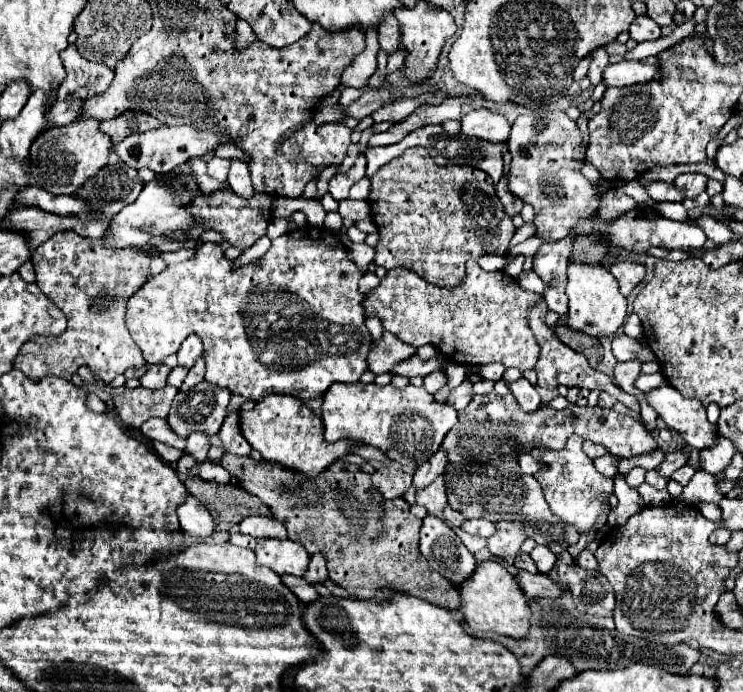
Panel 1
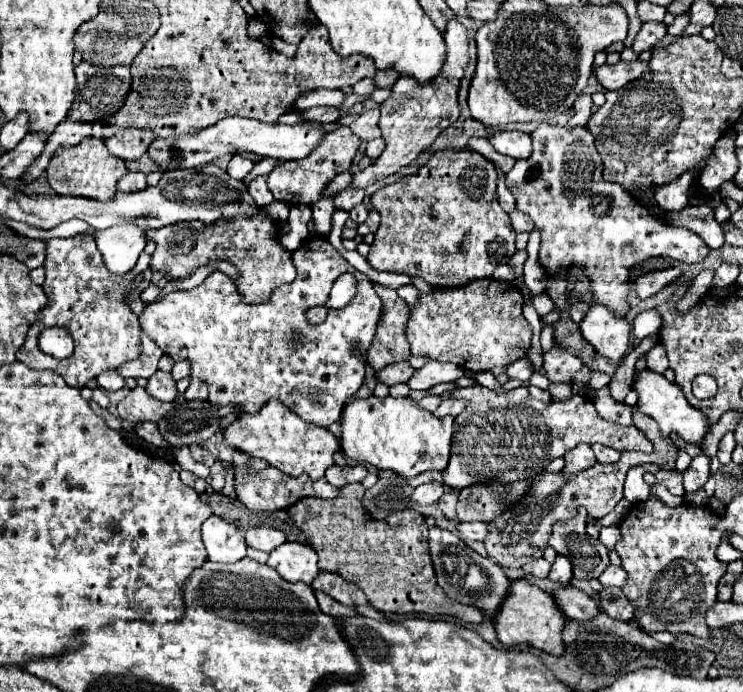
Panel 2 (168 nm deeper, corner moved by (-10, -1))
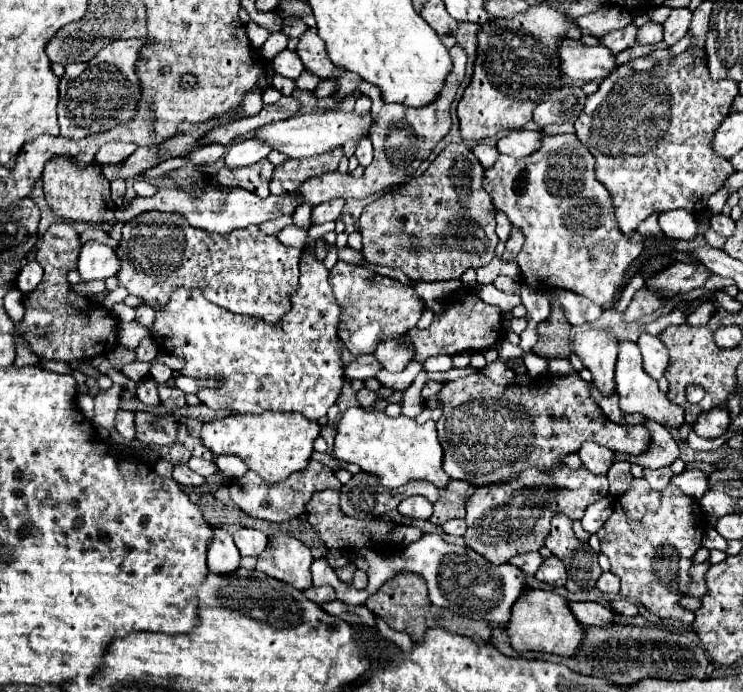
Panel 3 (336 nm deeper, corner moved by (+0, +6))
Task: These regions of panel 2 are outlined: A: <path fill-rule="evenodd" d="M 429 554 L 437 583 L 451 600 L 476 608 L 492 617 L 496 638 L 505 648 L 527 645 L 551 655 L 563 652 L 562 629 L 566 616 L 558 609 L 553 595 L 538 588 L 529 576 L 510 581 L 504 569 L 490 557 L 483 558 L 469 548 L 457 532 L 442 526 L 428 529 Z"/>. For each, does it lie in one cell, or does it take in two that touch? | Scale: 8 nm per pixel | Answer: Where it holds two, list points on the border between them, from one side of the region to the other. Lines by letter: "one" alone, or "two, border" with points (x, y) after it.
A: two, border (511, 581), (507, 587), (507, 593), (491, 616)

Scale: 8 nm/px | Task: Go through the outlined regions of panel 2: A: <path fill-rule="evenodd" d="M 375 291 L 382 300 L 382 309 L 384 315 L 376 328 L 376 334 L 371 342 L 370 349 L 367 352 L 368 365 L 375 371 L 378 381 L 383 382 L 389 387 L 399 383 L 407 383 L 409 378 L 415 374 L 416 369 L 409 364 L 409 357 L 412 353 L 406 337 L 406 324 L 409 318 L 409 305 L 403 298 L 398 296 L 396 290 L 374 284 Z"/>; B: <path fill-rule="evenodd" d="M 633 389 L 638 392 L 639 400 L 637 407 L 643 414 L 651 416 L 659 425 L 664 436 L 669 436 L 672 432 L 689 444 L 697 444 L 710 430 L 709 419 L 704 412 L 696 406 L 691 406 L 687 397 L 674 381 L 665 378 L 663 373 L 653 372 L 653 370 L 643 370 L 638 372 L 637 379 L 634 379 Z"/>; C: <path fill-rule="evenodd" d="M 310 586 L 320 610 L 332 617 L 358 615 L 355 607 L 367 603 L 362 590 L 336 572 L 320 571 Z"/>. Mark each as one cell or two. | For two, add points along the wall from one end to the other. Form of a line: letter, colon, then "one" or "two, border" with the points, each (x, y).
A: two, border (407, 361), (391, 362), (375, 371)
B: one
C: two, border (314, 591), (317, 589), (325, 591), (343, 604), (354, 607)

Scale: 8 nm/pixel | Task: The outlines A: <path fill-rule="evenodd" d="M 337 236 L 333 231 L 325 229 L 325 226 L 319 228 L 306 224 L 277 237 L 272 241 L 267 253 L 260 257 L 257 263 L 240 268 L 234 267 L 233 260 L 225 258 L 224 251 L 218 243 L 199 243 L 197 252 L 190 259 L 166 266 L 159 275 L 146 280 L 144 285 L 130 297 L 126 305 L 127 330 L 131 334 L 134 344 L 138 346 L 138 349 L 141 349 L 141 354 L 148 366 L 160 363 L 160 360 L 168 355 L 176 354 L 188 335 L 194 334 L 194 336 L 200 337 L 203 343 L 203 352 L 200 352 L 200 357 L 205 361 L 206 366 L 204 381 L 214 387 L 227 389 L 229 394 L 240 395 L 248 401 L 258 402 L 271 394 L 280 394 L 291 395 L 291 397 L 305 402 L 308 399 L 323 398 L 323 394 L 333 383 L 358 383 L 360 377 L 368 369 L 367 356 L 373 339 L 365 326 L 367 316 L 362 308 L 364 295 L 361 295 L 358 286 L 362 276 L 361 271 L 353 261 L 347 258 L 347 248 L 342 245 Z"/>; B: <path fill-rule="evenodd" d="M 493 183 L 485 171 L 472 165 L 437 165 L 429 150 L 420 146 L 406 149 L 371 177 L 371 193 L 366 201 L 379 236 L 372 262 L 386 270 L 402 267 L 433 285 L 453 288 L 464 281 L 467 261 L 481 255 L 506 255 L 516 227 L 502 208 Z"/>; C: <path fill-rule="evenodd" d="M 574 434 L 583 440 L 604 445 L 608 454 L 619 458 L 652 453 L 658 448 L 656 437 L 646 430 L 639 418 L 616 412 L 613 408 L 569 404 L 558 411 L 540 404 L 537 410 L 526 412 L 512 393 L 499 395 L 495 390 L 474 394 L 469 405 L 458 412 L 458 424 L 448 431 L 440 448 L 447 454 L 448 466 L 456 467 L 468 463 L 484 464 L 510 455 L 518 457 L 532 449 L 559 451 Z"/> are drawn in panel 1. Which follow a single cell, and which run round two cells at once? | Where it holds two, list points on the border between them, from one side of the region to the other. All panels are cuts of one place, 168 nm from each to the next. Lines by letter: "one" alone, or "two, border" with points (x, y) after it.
A: one
B: one
C: one

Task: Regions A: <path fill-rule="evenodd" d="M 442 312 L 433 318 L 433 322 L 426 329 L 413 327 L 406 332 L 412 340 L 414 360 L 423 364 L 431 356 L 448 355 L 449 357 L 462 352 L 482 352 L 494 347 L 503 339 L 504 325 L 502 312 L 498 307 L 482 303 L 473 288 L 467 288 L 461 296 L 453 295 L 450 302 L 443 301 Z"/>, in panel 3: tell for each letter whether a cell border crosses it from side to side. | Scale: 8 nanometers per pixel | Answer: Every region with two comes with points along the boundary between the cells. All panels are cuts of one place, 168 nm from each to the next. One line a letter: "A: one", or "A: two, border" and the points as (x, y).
A: one

